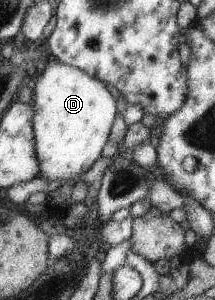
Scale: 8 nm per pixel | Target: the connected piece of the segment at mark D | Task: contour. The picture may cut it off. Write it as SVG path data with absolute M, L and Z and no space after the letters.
M53 58L49 59L49 63L42 74L37 76L31 99L33 100L30 105L32 108L32 142L34 158L38 165L38 172L35 177L41 178L47 183L56 181L76 182L79 180L79 176L87 172L97 160L108 140L117 113L116 100L109 94L103 83L88 76L85 72L59 63Z

